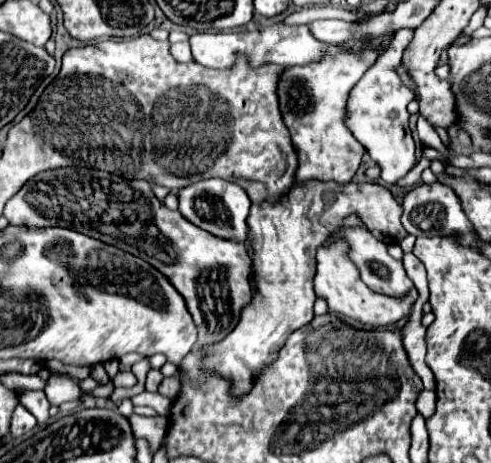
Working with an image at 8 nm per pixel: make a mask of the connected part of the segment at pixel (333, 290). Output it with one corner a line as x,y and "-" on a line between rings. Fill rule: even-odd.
333,239
329,245
321,245
317,249
317,273
315,273
315,293
323,299
327,299
329,303
329,311
335,313
343,313
351,319
357,319
365,325
373,325
373,327
385,327
391,325
395,321
399,321
401,317
407,317
411,311
413,301
418,298
418,291
412,288
403,299
395,299
395,297
387,297
381,293
371,291
359,277
359,269
355,267
355,263
349,259
349,243
345,239

